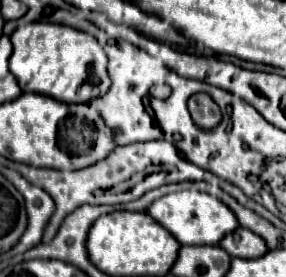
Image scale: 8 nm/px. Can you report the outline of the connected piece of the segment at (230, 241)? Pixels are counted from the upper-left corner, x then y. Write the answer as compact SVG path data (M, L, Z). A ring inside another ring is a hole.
M244 227L232 231L232 235L226 235L220 241L220 247L226 249L232 257L260 257L268 251L264 239Z

